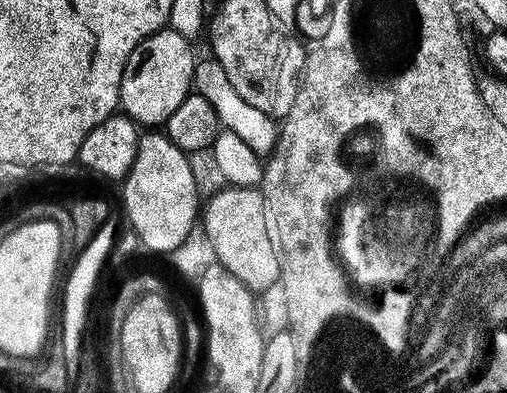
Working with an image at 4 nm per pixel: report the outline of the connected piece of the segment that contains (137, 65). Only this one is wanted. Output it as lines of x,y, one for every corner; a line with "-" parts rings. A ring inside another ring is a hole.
162,28
147,36
131,52
123,68
120,109
141,128
161,128
194,89
193,45
172,28

